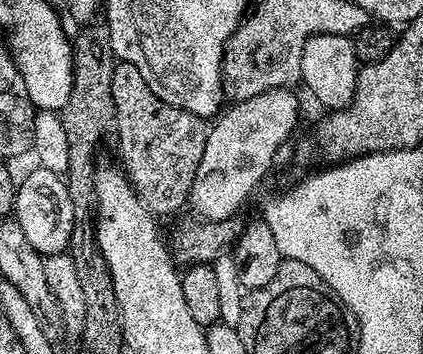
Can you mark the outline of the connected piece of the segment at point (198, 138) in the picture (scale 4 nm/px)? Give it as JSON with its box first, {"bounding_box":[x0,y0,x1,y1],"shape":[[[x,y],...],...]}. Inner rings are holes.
{"bounding_box":[113,63,208,218],"shape":[[[116,63],[113,70],[113,106],[115,107],[115,127],[114,135],[119,135],[119,160],[118,163],[127,175],[127,181],[133,186],[137,198],[156,218],[171,216],[174,212],[179,212],[188,207],[190,198],[190,187],[193,186],[194,175],[197,174],[198,162],[205,151],[206,138],[208,134],[208,125],[204,117],[194,116],[177,106],[169,106],[169,102],[161,102],[153,90],[141,78],[141,73],[137,71],[137,66],[132,64]],[[147,188],[171,188],[163,196],[163,200],[155,200]]]}

